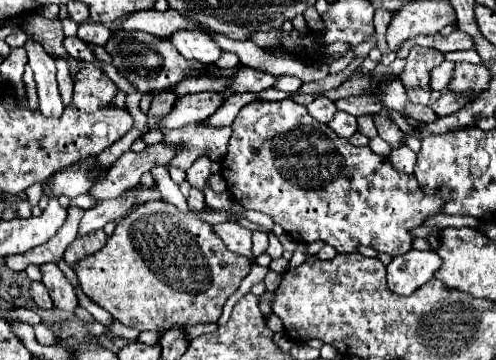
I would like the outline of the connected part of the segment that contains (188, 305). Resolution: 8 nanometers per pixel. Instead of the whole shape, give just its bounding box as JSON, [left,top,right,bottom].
[74,201,250,331]

